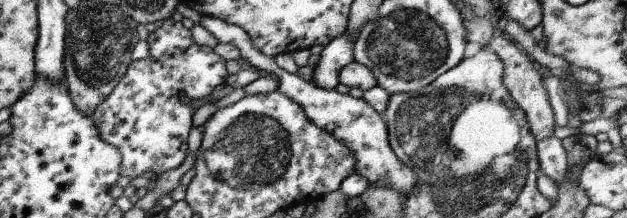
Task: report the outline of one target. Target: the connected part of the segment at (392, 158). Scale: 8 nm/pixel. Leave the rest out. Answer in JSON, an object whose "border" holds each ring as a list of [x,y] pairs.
{"border":[[[200,16],[199,25],[209,31],[218,43],[230,44],[239,51],[240,58],[247,61],[262,74],[270,75],[277,80],[277,91],[297,103],[307,121],[315,127],[327,131],[335,141],[345,145],[355,157],[355,171],[357,175],[365,177],[369,187],[387,187],[395,189],[403,197],[415,189],[416,177],[414,173],[397,159],[388,141],[388,133],[382,115],[379,115],[365,100],[353,98],[349,94],[339,94],[334,90],[319,89],[310,81],[306,82],[295,74],[279,68],[272,56],[263,55],[251,44],[247,33],[237,25],[225,23],[211,16]]]}

